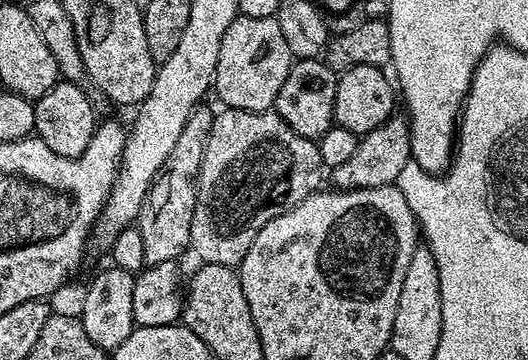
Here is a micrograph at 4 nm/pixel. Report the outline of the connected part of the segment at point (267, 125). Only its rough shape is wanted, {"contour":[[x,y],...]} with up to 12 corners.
{"contour":[[277,111],[214,116],[190,247],[226,263],[323,186]]}

